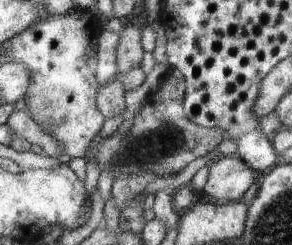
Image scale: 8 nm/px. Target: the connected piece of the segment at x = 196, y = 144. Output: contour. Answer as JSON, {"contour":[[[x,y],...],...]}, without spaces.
{"contour":[[[171,68],[161,83],[159,90],[153,92],[151,102],[144,104],[144,108],[133,118],[133,128],[129,132],[121,132],[121,127],[109,138],[101,140],[95,136],[87,148],[87,154],[82,158],[97,160],[99,170],[113,173],[116,178],[127,179],[137,171],[149,171],[157,178],[177,174],[189,166],[189,162],[197,160],[213,152],[225,140],[227,132],[223,128],[205,128],[189,120],[180,99],[185,96],[187,82],[179,69]]]}

